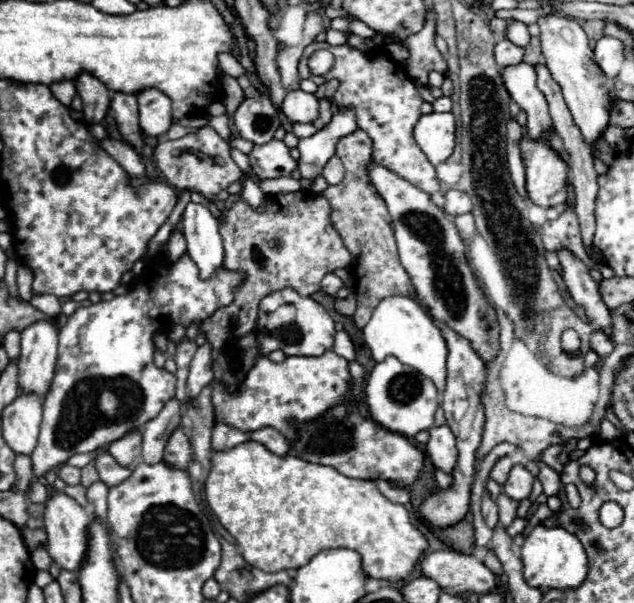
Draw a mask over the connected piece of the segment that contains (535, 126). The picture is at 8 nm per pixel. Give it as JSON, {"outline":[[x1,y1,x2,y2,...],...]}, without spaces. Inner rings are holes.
{"outline":[[519,63,515,67,505,67,503,81,509,95,519,103,521,109,527,111,527,135,531,139,541,139,545,135,547,143,557,151,557,155,563,161,569,161,569,153,565,151,563,141,553,127,547,99,537,89,537,73,533,65]]}

